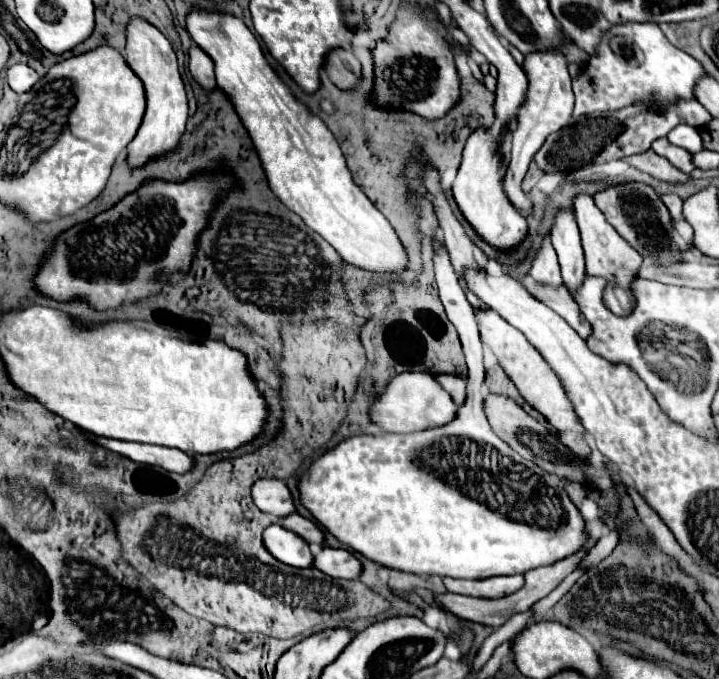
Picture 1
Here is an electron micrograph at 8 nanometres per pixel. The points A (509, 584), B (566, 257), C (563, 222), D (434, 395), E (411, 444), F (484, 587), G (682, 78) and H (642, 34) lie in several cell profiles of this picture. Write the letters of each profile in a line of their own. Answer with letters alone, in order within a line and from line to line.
A F
B C
D
E
G H

